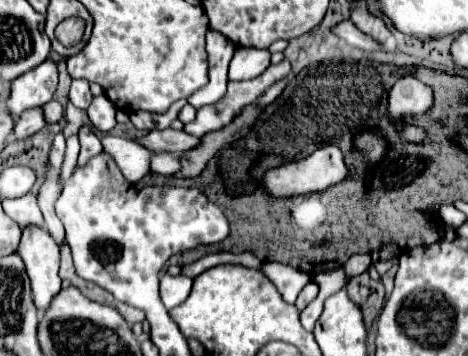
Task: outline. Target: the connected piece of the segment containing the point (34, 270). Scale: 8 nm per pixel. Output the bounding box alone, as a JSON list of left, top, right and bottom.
[18,228,60,314]

